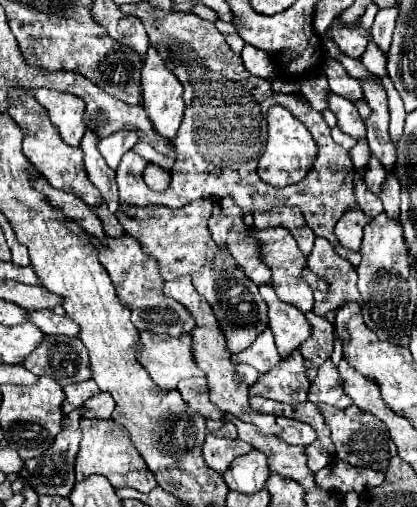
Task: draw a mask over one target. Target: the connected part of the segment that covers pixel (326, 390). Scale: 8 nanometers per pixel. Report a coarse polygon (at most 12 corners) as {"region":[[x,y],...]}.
{"region":[[326,359],[308,391],[308,401],[338,409],[352,405],[338,367]]}

